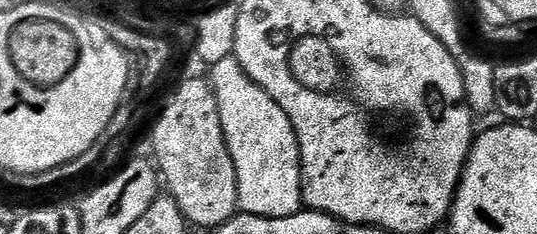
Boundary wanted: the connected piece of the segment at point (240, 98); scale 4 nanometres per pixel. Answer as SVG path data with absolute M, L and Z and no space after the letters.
M234 55L211 66L210 73L222 131L230 159L234 159L239 212L259 217L289 217L301 212L300 144L286 111L246 75Z

